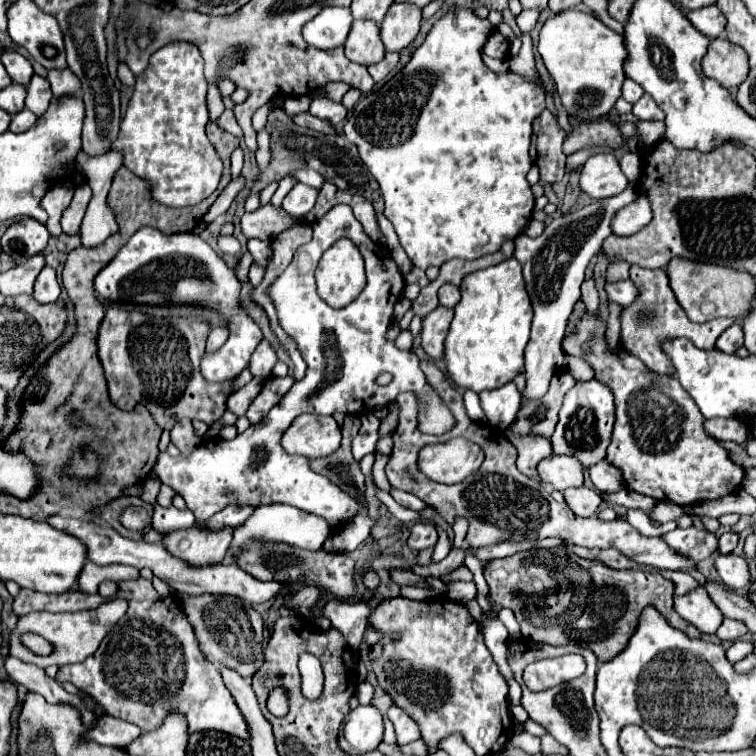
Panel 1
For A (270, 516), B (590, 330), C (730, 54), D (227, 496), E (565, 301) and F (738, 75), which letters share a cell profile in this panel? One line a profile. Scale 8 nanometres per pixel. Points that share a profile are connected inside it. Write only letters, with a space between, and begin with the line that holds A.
A
B
C F
D
E

